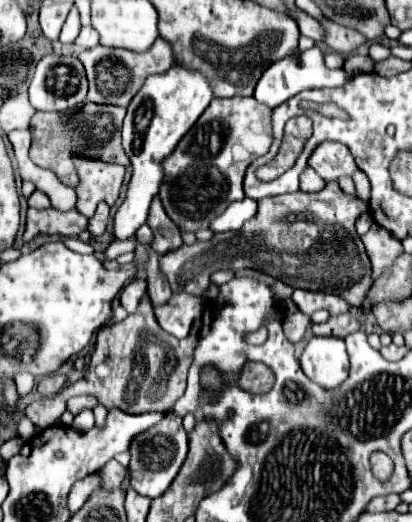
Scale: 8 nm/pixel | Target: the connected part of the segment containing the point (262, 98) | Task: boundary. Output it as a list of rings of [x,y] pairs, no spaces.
[[[313,47],[313,49],[303,51],[299,59],[285,57],[281,61],[269,65],[269,69],[265,69],[263,77],[259,79],[253,97],[259,103],[275,109],[283,101],[287,101],[293,95],[297,95],[299,91],[305,91],[305,89],[325,89],[325,87],[343,87],[347,81],[349,81],[347,73],[343,69],[333,69],[333,71],[327,69],[325,63],[323,63],[323,51],[319,47]]]

